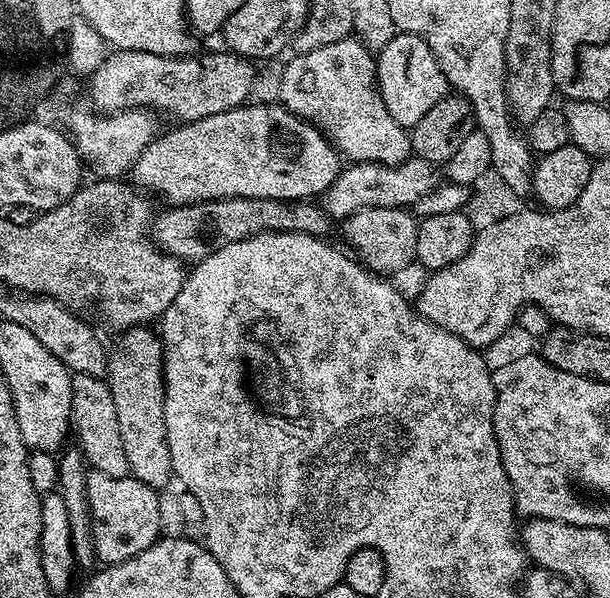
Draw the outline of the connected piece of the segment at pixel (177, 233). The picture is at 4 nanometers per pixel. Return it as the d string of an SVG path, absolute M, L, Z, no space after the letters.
M210 199L204 203L185 203L171 205L154 216L149 223L149 238L155 246L165 253L183 260L184 264L194 265L199 260L233 245L245 241L262 231L296 231L306 235L330 236L333 220L323 212L322 206L315 201L298 199Z

